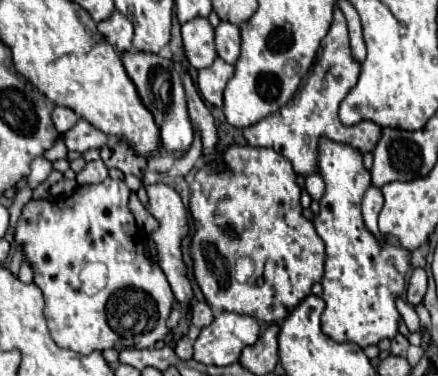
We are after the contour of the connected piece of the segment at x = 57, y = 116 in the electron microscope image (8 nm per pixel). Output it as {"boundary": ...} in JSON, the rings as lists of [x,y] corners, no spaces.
{"boundary":[[[56,107],[54,111],[52,111],[52,121],[54,121],[54,125],[56,125],[56,131],[60,133],[60,135],[64,135],[64,131],[70,131],[76,123],[78,123],[78,115],[72,111],[72,109],[68,109],[68,107]]]}

